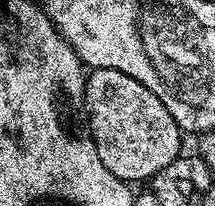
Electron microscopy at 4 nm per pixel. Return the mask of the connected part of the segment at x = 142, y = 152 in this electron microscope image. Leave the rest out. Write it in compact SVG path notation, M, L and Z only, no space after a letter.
M95 69L84 78L84 93L85 113L91 131L89 137L99 153L103 167L107 168L111 175L115 175L128 185L135 184L135 181L145 180L146 182L152 180L155 174L182 154L183 131L175 123L175 119L172 119L167 107L155 95L155 91L143 87L143 83L139 83L139 79L131 79L131 75L123 75L123 71Z

